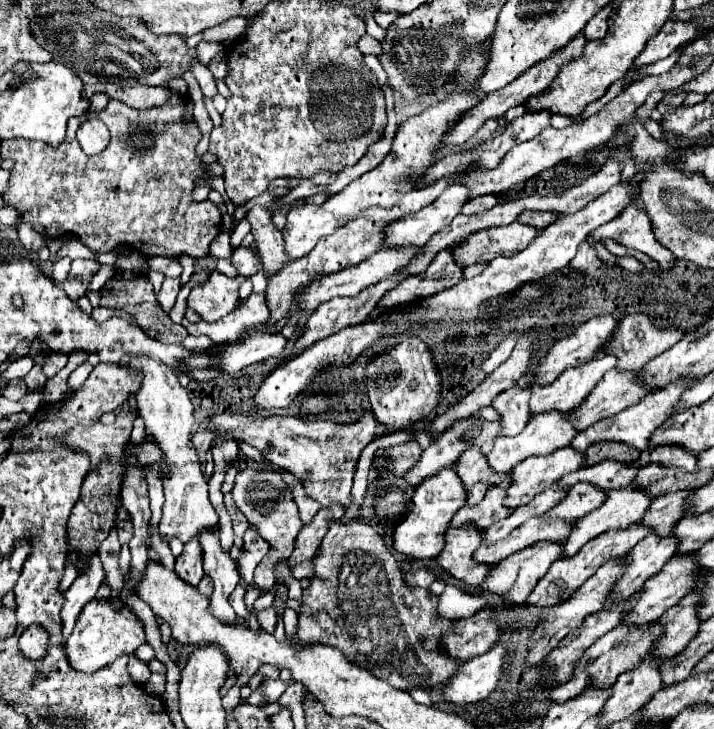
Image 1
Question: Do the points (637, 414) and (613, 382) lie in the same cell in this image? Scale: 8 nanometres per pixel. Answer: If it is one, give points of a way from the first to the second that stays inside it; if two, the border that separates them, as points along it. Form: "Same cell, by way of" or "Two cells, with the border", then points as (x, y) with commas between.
Two cells, with the border (577, 432), (585, 431), (594, 423), (600, 422), (600, 419), (611, 418), (612, 415), (625, 411), (628, 407), (639, 403), (651, 392)

